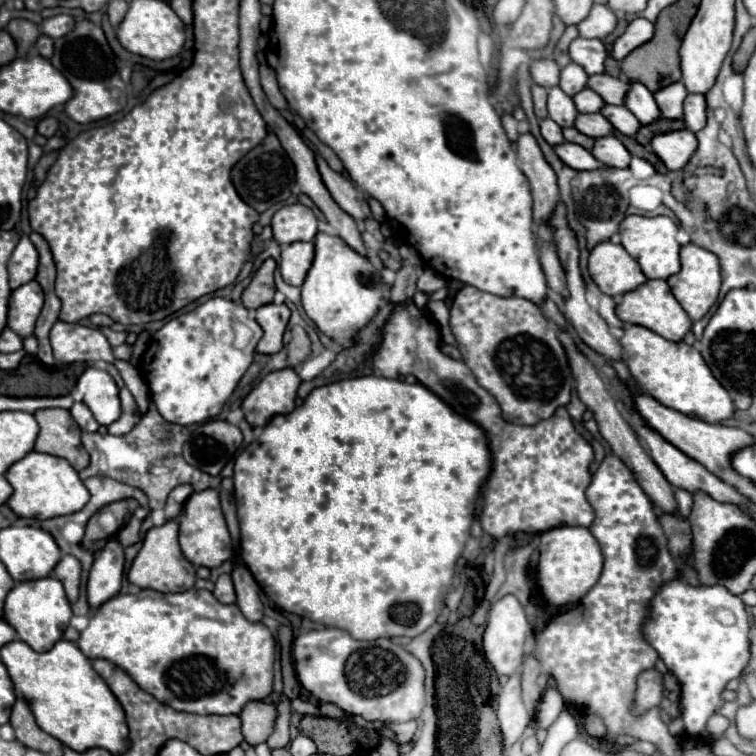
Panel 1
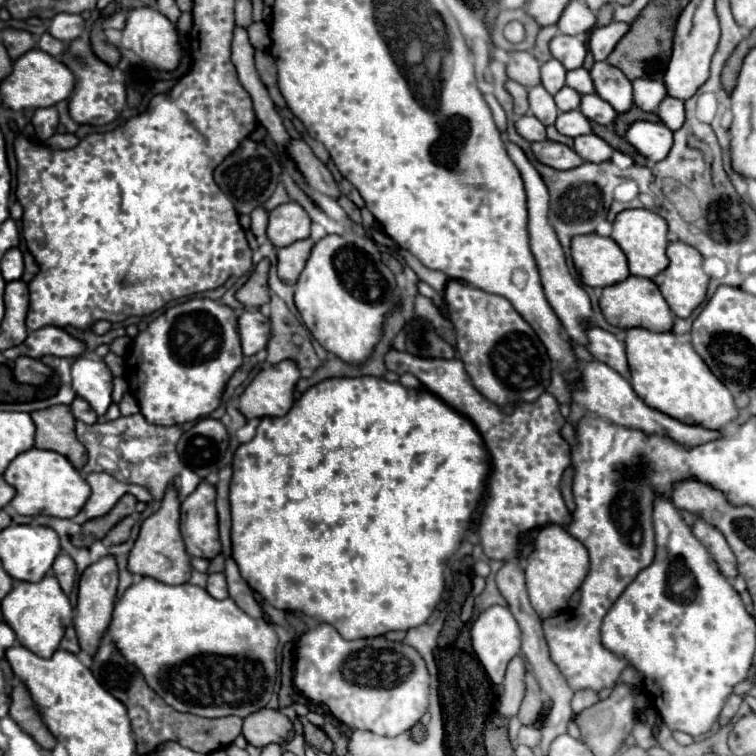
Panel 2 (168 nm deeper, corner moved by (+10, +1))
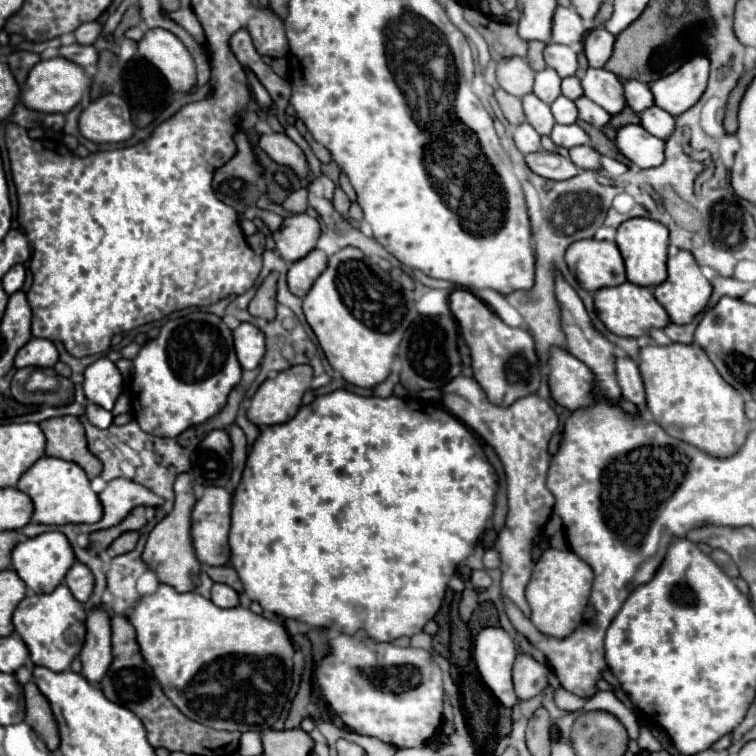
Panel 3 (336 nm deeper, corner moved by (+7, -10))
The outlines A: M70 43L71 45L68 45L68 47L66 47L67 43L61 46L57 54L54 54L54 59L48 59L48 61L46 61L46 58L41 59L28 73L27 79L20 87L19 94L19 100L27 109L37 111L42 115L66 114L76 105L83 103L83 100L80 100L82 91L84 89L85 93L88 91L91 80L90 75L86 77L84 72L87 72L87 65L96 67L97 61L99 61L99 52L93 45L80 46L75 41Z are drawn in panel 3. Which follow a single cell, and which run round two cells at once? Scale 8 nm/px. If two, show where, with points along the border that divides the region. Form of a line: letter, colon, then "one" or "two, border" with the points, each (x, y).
A: two, border (57, 54), (81, 65), (85, 69)

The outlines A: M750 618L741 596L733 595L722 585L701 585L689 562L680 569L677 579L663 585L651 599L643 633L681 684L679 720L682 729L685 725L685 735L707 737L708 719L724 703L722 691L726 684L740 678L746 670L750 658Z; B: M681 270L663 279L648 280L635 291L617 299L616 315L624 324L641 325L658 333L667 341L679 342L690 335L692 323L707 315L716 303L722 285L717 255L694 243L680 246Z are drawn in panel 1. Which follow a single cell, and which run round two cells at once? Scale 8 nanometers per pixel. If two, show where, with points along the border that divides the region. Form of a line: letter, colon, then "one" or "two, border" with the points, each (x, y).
A: one
B: two, border (667, 280), (666, 283), (674, 298), (692, 322)

